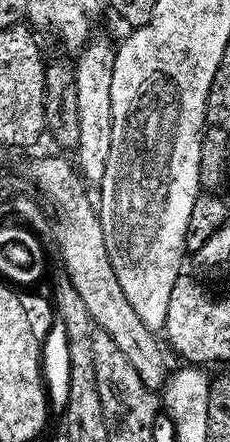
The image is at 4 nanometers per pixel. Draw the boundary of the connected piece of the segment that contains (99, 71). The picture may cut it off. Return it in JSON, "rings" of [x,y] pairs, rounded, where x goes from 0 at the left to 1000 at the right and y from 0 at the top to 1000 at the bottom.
{"rings":[[[396,84],[391,93],[357,106],[339,140],[322,156],[330,181],[330,219],[348,233],[348,317],[330,333],[339,346],[335,378],[378,414],[439,414],[452,380],[470,380],[470,344],[487,344],[487,154],[496,152],[500,97],[461,86]]]}

